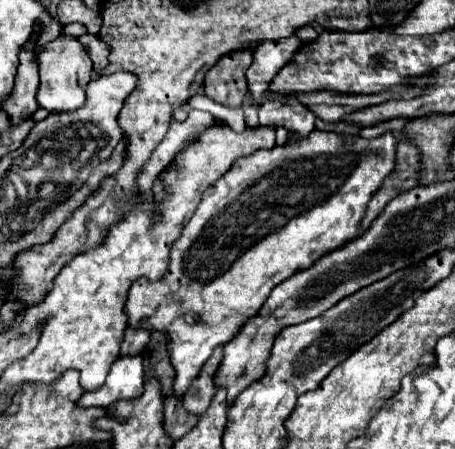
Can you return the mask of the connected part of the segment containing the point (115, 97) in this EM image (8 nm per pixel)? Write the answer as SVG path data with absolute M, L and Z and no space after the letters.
M117 71L113 75L93 79L87 87L85 105L73 111L73 113L79 113L81 123L87 123L87 121L95 123L95 127L99 129L95 133L105 133L103 135L105 159L109 159L111 151L123 139L123 131L117 123L117 115L127 95L135 89L135 83L137 83L135 73L127 73L127 71Z

